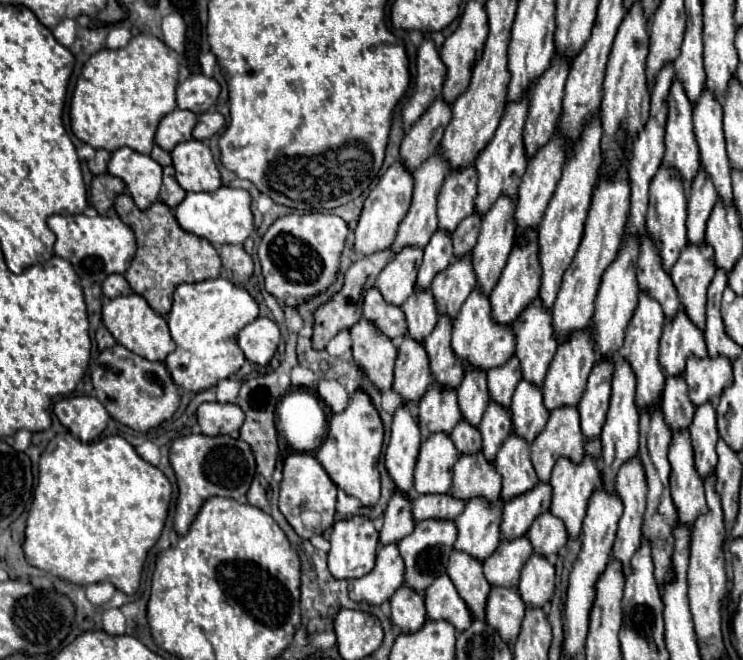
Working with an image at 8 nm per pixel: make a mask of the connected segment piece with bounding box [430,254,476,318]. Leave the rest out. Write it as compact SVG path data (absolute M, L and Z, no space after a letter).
M466 254L466 258L456 258L446 270L442 270L442 274L436 274L430 286L438 312L454 318L474 286L476 278L474 266L470 266L470 254Z

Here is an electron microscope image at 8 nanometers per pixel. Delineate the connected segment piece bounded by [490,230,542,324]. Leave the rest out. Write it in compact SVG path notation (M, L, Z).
M534 230L534 234L526 234L526 238L530 238L530 242L526 242L526 246L512 248L508 262L506 262L506 268L502 270L498 284L490 292L492 316L500 324L514 322L518 318L518 314L538 296L538 290L540 290L542 270L538 270L538 230Z

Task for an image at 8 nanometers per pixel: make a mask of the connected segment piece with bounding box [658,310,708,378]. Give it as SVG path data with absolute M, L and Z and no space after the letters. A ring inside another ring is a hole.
M680 310L672 322L664 324L658 356L664 374L668 378L672 378L674 374L684 374L686 358L690 358L690 354L704 358L708 352L702 332L690 322L684 310Z

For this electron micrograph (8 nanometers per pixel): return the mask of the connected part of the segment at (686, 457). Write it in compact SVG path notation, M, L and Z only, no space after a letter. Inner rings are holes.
M688 430L674 434L668 460L672 466L670 488L674 506L678 510L678 518L682 518L682 522L686 522L686 526L692 528L694 518L698 518L698 514L706 510L706 500L702 480L694 470L694 454Z

